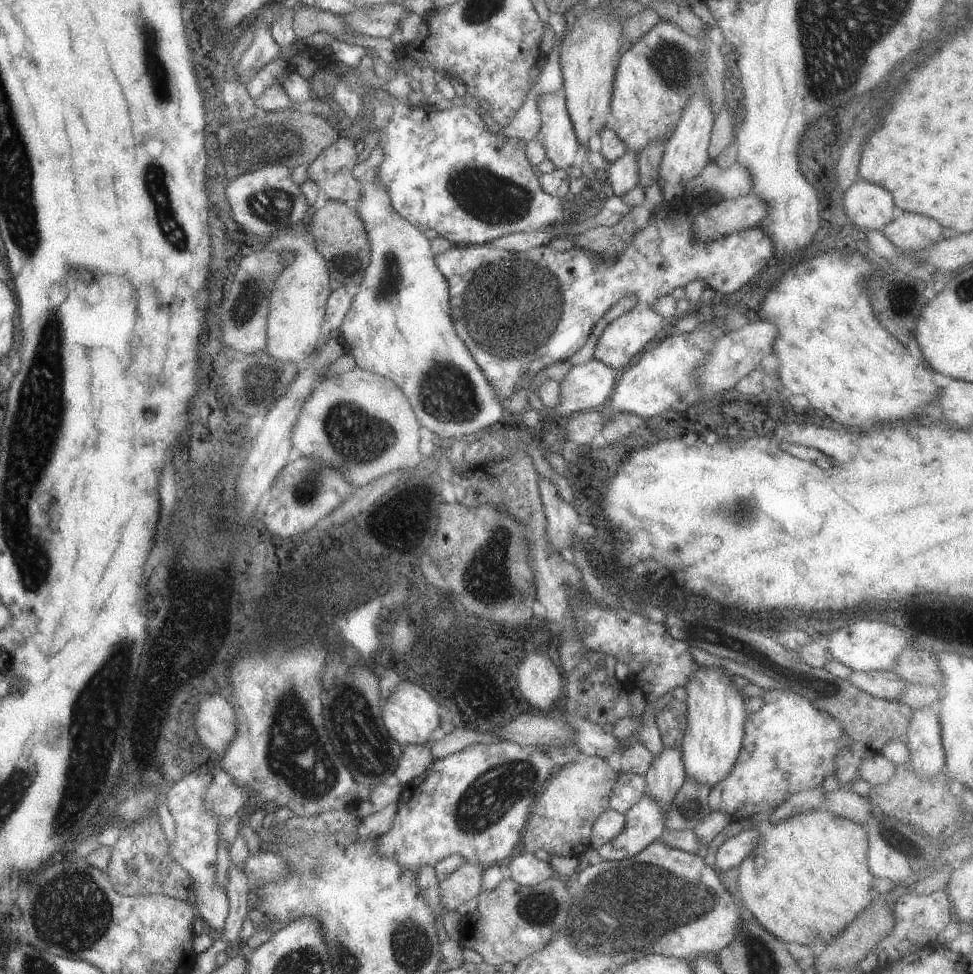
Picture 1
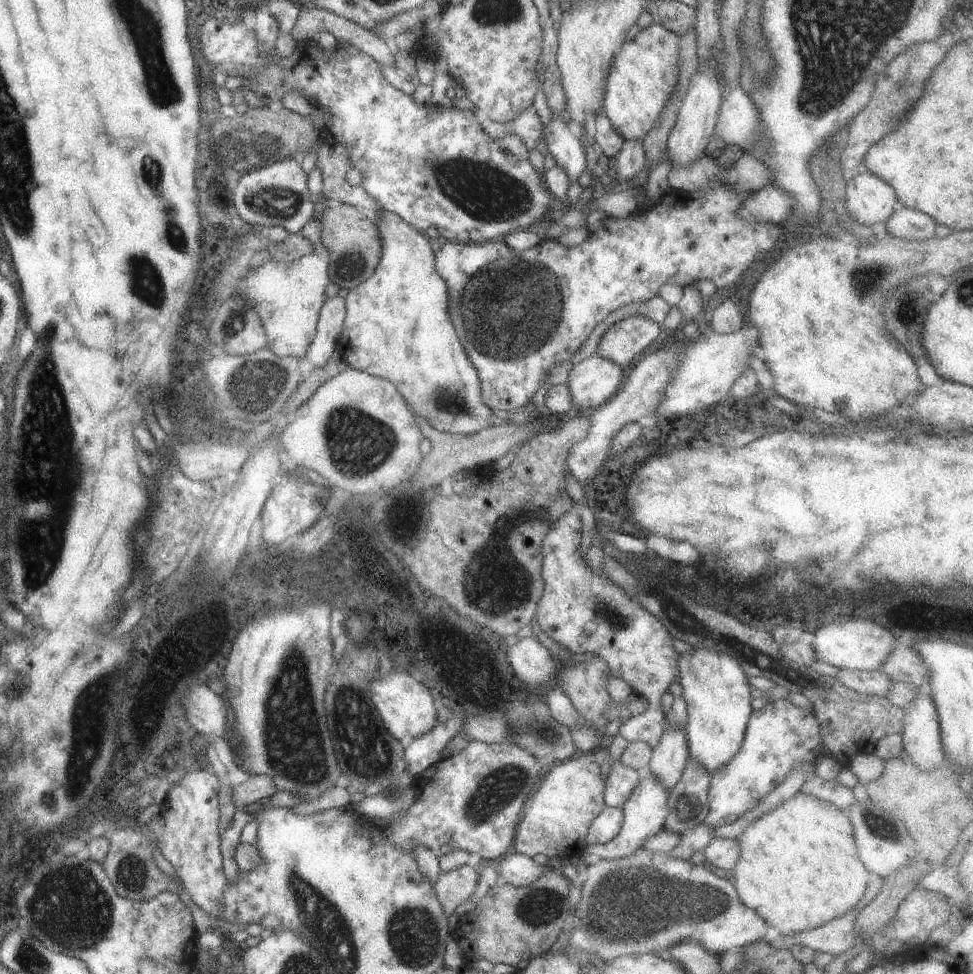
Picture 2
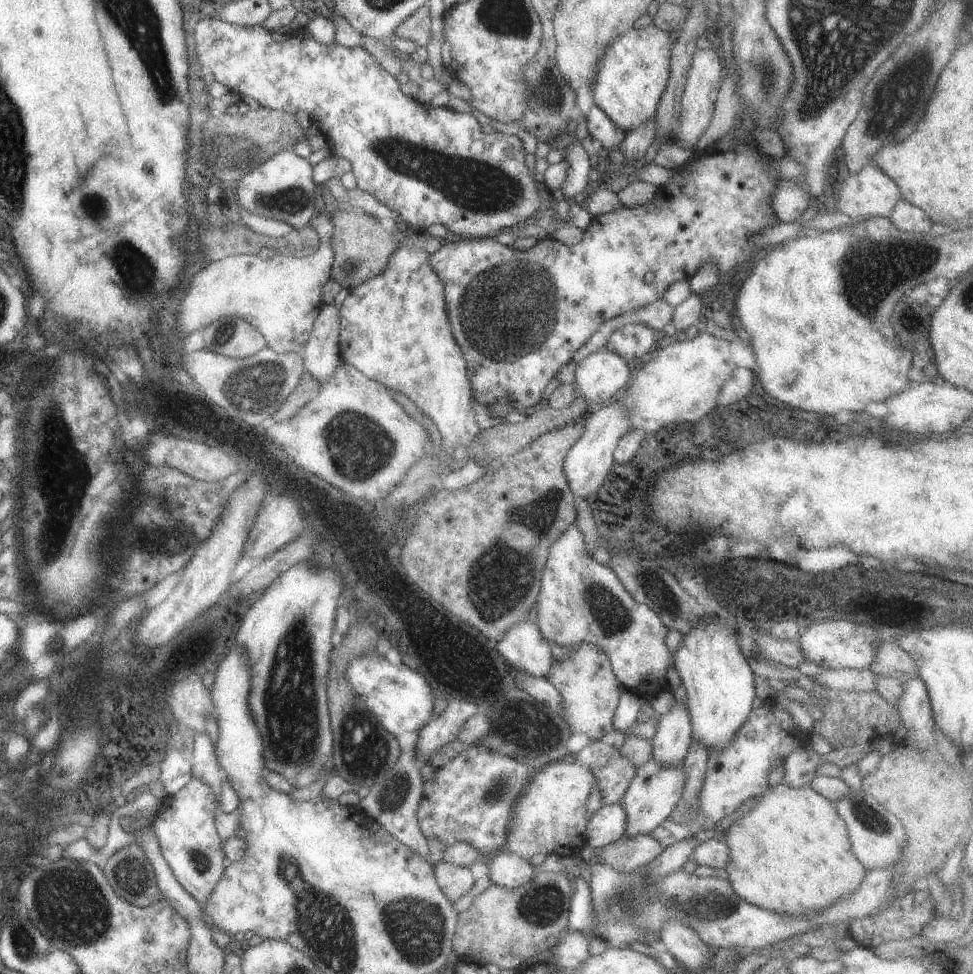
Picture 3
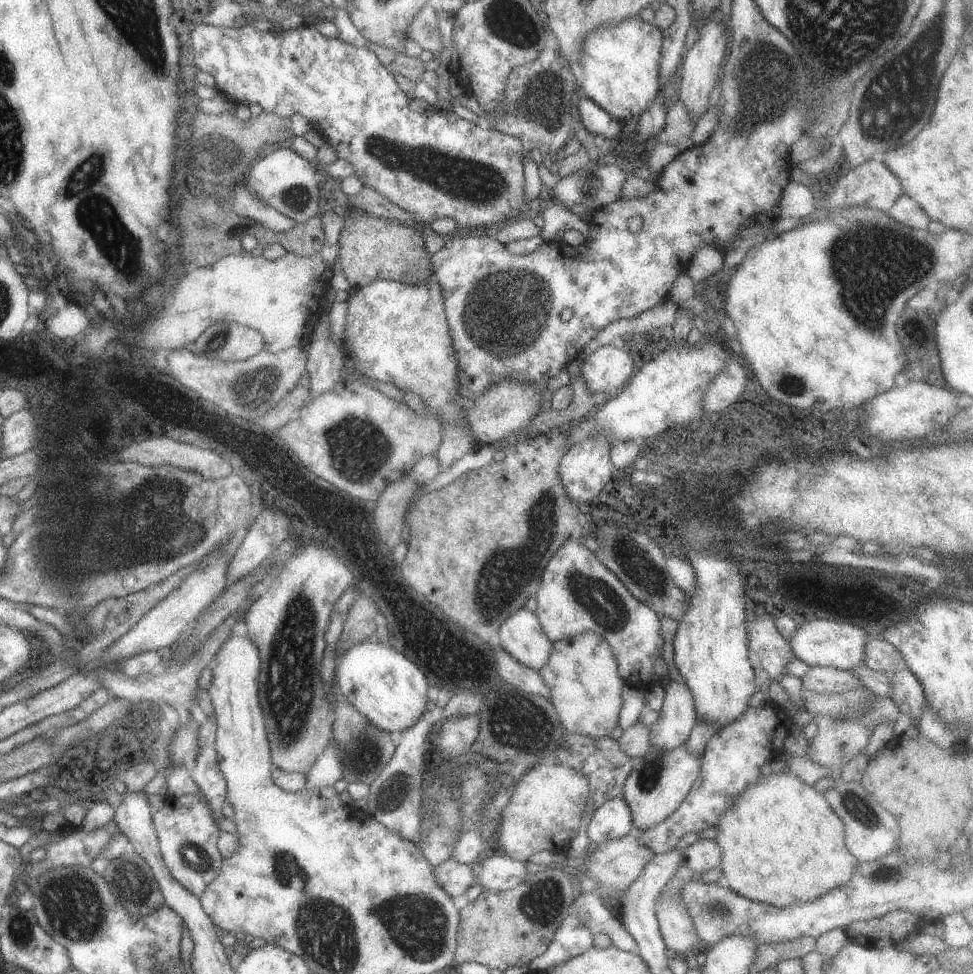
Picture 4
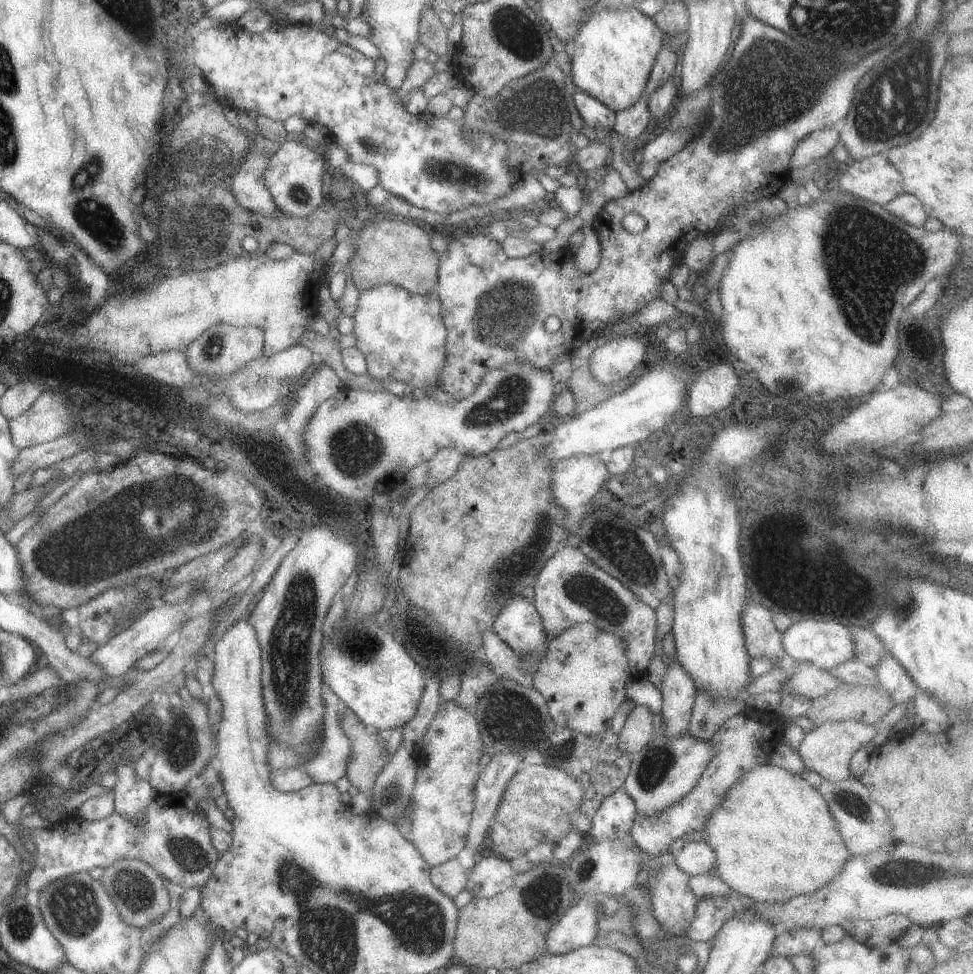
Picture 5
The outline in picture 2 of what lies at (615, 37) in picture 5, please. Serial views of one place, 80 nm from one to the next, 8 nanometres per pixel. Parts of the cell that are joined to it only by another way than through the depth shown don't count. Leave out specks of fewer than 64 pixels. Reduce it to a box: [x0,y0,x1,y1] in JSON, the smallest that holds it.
[601,23,679,141]

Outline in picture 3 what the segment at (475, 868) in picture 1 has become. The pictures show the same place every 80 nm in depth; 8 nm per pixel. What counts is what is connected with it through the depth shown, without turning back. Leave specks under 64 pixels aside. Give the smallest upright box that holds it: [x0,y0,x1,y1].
[432,861,474,904]

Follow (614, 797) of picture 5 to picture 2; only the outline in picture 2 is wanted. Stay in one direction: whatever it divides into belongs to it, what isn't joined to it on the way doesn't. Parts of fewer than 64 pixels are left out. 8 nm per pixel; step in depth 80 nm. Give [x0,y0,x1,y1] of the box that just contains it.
[585,806,623,845]

